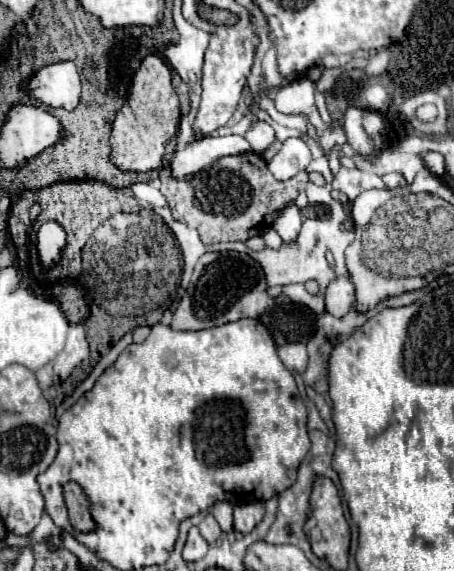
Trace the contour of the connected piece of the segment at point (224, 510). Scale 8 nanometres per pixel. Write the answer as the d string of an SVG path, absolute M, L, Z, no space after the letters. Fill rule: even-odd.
M217 502L213 506L213 516L223 532L229 532L233 528L233 506L229 502Z

